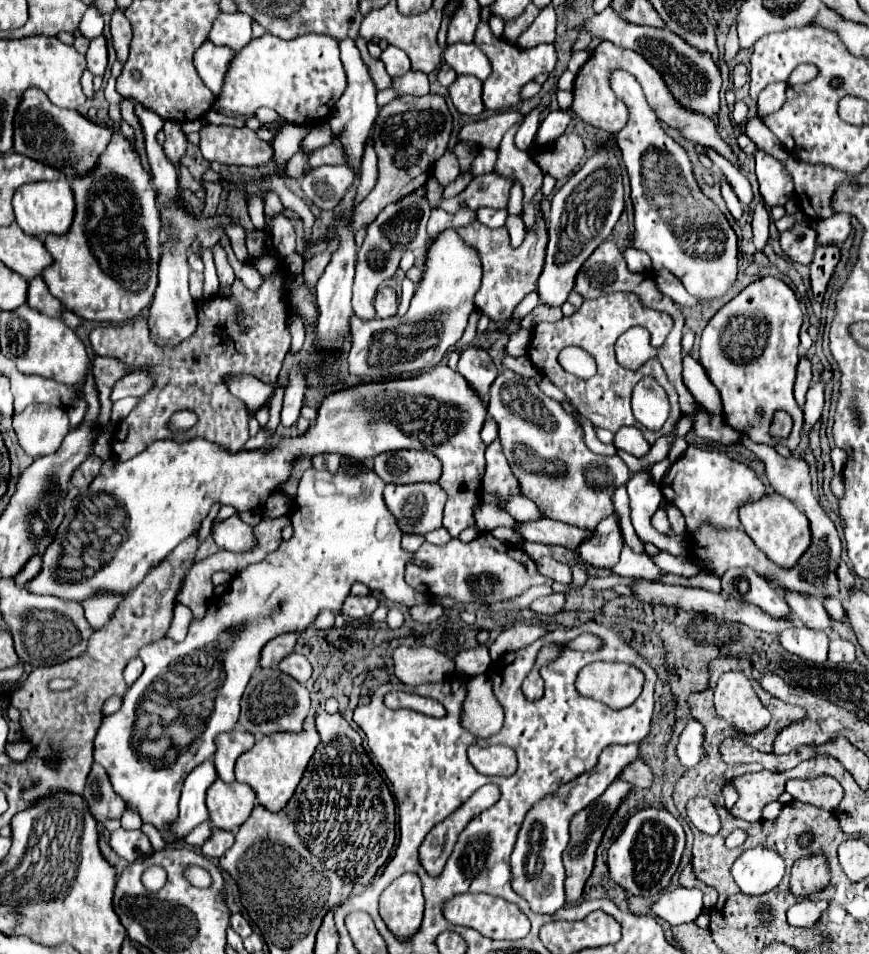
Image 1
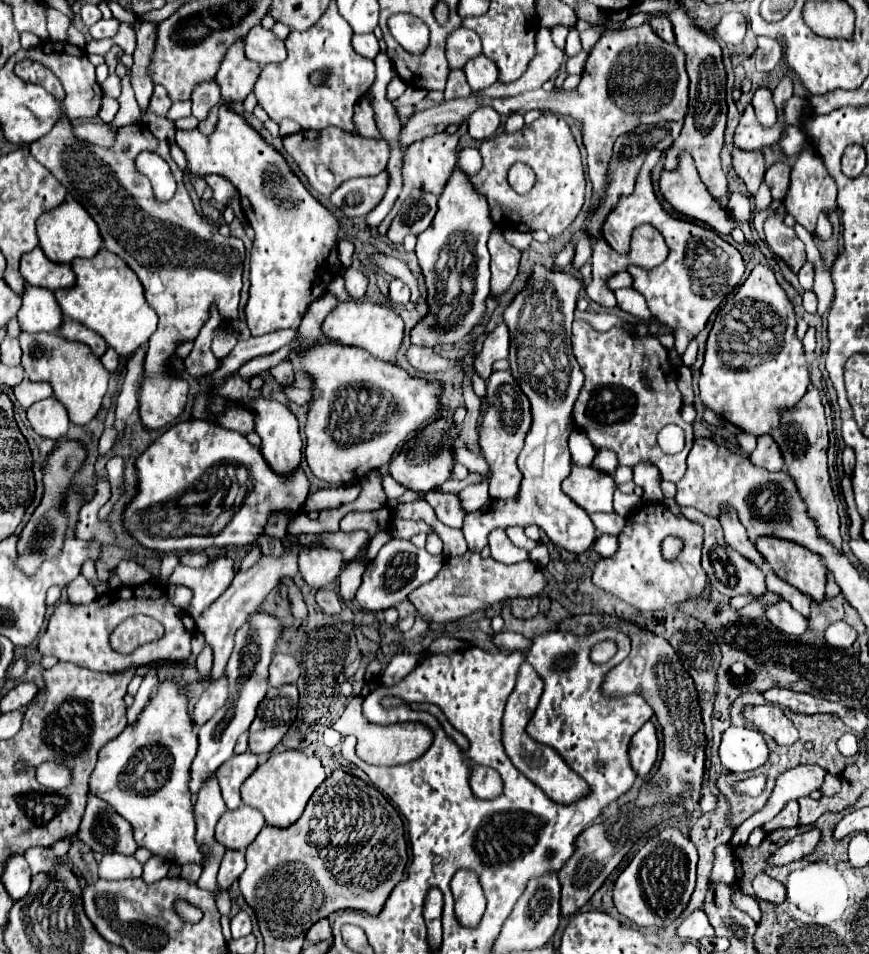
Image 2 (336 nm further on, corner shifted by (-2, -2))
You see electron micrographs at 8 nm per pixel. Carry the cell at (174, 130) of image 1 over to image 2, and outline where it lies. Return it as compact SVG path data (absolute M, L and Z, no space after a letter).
M154 86L154 94L152 94L152 100L150 100L148 108L158 116L166 116L170 104L172 104L172 100L168 98L168 92L160 86Z

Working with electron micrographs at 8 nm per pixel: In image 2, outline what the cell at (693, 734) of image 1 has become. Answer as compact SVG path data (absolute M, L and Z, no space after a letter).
M728 728L720 744L720 760L730 772L750 772L766 764L768 746L756 728Z

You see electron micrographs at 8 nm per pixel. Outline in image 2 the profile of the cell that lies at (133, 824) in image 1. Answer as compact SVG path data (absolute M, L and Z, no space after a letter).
M152 856L152 858L144 864L142 880L148 882L148 884L154 884L154 882L166 878L168 868L170 868L170 862L168 862L168 860L164 860L162 856Z

